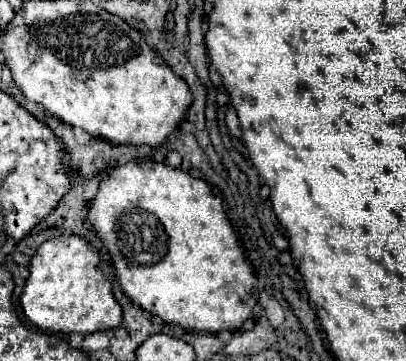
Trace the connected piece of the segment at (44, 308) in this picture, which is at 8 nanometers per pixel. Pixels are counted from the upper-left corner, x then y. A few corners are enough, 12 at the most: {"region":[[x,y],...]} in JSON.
{"region":[[79,235],[45,241],[21,295],[51,333],[121,323],[101,255]]}

